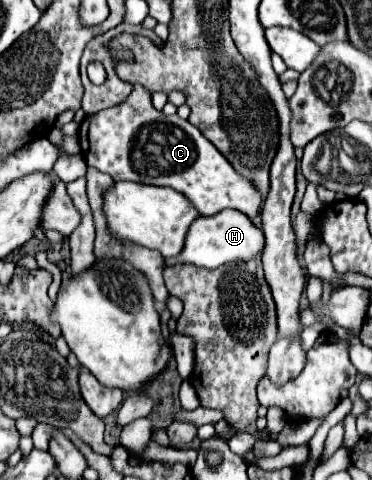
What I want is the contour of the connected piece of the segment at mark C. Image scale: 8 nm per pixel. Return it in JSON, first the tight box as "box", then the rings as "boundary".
{"box":[79,86,261,218],"boundary":[[[135,86],[127,102],[87,116],[79,128],[79,144],[85,162],[109,174],[113,180],[131,180],[141,184],[175,188],[177,192],[183,192],[203,216],[213,216],[225,208],[235,208],[249,218],[255,218],[259,214],[261,194],[255,184],[251,184],[251,180],[247,180],[245,176],[239,176],[233,166],[223,158],[223,154],[217,152],[199,132],[199,128],[193,126],[189,120],[181,120],[179,116],[165,118],[163,112],[157,112],[151,104],[149,92],[143,86]]]}

